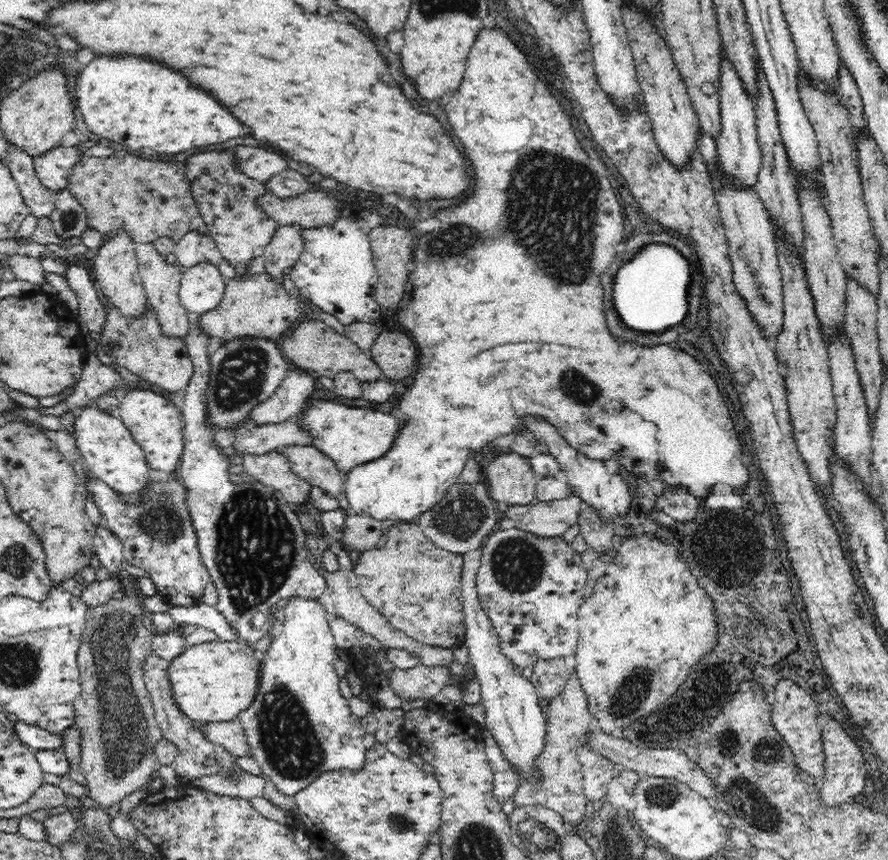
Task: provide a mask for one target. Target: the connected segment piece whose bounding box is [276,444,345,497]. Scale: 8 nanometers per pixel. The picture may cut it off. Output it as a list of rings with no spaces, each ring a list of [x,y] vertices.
[[[284,444],[276,448],[276,453],[284,457],[294,475],[304,479],[311,487],[318,486],[332,497],[343,490],[345,477],[340,475],[332,460],[312,445]]]

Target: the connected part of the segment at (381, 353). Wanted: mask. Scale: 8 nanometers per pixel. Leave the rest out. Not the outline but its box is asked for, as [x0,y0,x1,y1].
[368,329,416,383]

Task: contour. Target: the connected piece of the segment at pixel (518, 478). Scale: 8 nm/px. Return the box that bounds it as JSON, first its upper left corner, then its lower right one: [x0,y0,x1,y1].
[485,453,539,507]

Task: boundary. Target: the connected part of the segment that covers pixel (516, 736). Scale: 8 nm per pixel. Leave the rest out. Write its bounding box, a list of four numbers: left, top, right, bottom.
[461,545,545,778]

